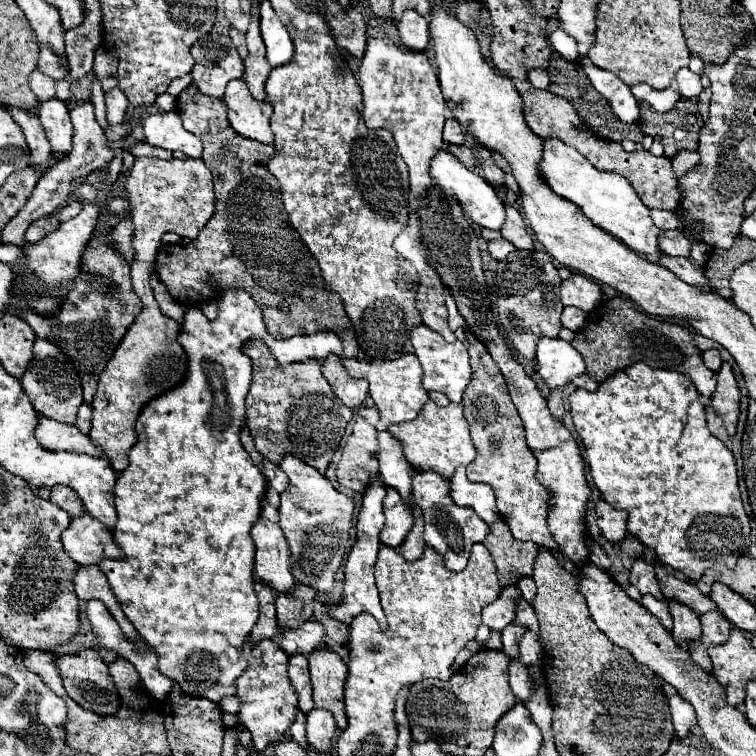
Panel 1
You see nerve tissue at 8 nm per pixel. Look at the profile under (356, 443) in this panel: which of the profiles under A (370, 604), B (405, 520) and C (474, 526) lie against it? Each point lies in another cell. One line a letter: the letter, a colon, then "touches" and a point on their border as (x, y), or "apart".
A: touches (369, 484)
B: apart
C: apart

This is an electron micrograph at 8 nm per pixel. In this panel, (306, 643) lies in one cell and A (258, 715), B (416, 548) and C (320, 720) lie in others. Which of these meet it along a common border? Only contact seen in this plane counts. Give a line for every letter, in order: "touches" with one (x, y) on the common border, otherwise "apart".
A: touches (281, 648)
B: apart
C: apart

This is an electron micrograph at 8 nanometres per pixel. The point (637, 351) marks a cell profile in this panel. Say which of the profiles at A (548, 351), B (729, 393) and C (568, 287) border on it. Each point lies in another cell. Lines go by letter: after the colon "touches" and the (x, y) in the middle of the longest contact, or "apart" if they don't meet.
A: touches (579, 355)
B: touches (715, 386)
C: touches (597, 306)

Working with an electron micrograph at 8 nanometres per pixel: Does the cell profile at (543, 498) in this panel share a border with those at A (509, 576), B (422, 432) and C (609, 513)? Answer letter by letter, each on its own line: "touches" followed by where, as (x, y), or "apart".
A: touches (516, 538)
B: touches (469, 433)
C: apart

